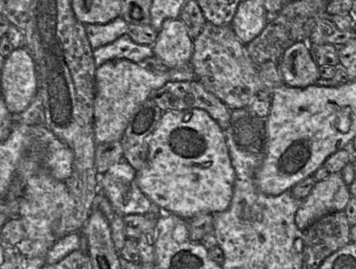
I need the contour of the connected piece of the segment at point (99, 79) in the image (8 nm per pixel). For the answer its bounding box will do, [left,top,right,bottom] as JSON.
[94,59,196,144]

